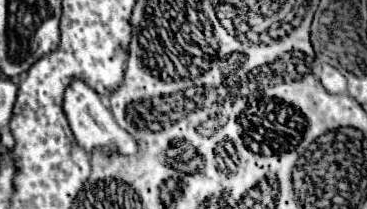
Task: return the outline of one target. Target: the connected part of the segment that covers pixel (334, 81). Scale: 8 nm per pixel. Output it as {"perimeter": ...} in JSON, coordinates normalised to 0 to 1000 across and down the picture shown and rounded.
{"perimeter":[[[880,316],[875,325],[875,364],[869,364],[880,421],[896,450],[940,450],[946,440],[946,383],[935,354],[924,354],[924,335],[913,335],[907,316]]]}

